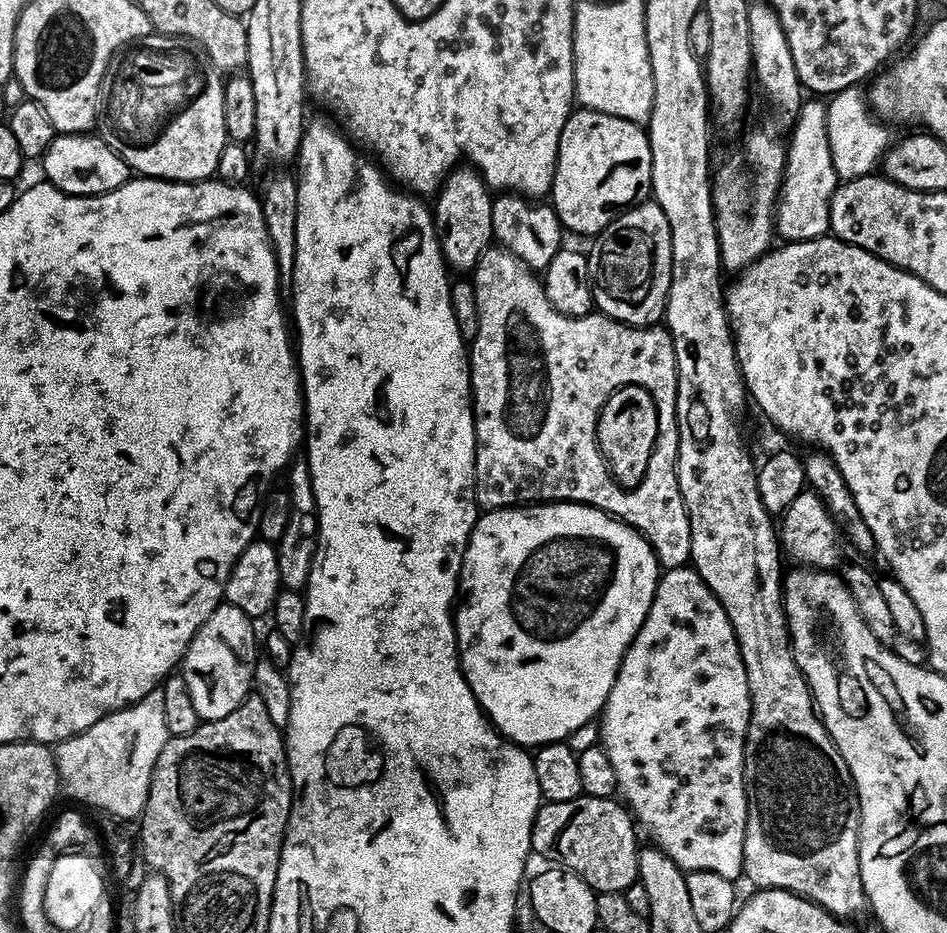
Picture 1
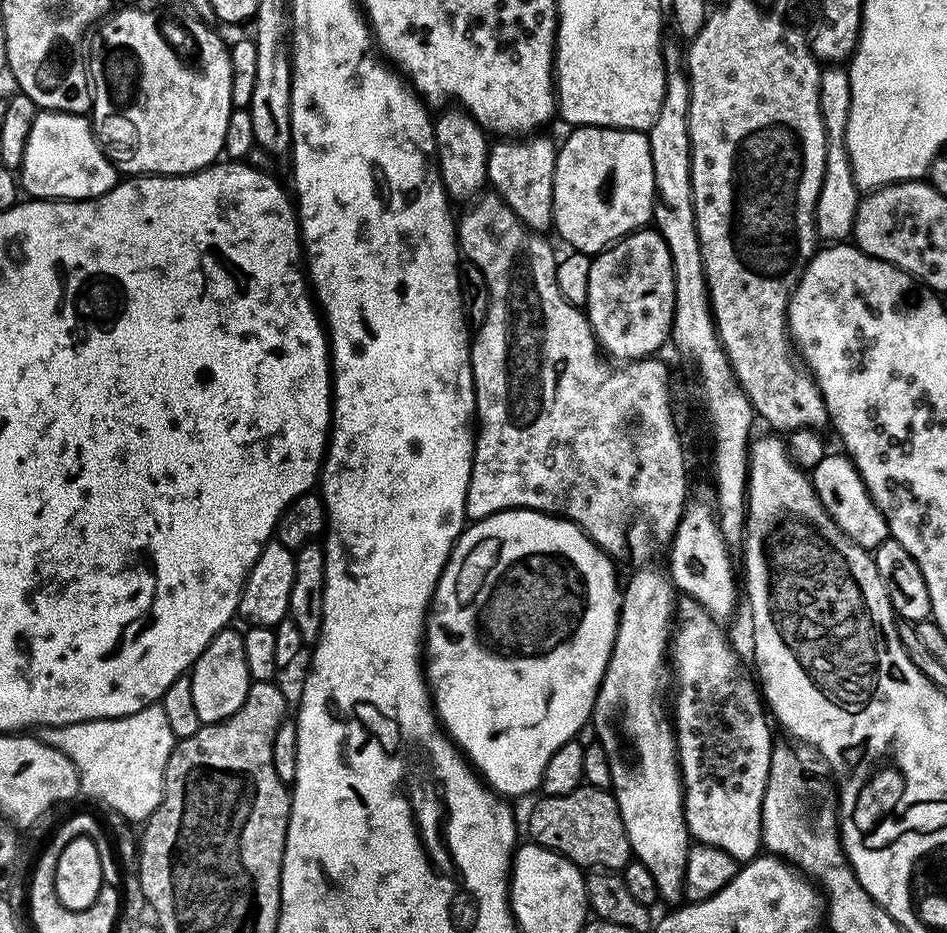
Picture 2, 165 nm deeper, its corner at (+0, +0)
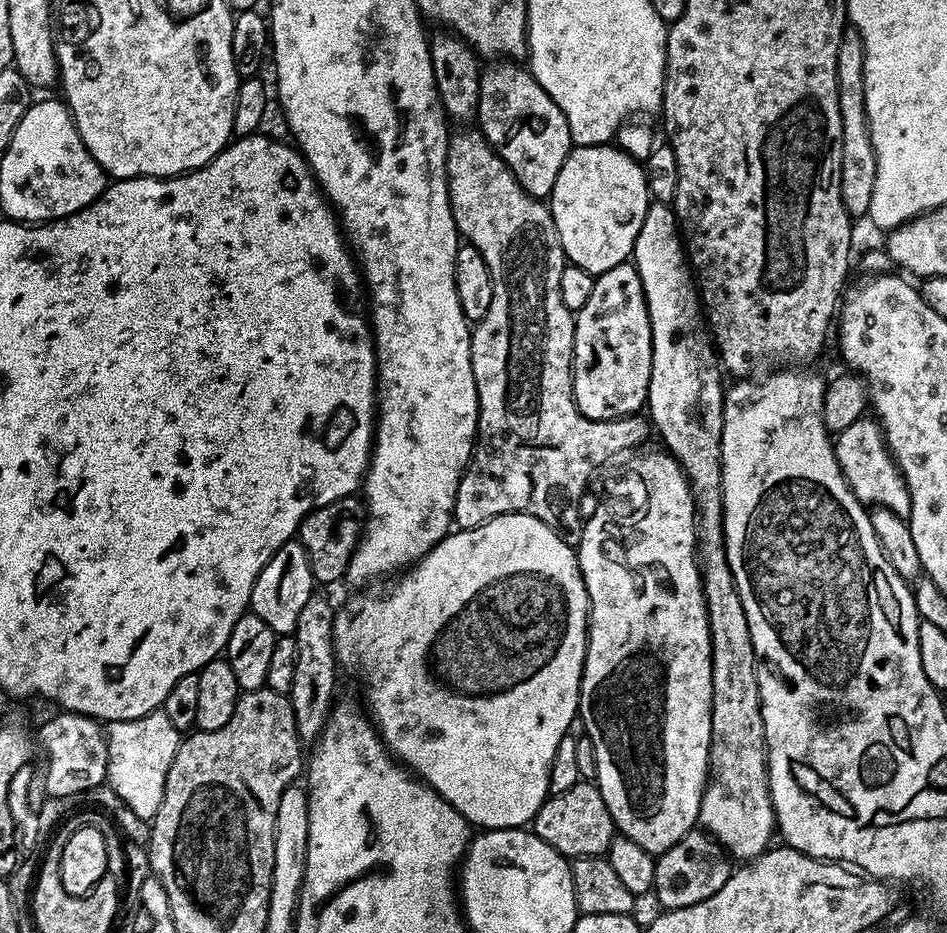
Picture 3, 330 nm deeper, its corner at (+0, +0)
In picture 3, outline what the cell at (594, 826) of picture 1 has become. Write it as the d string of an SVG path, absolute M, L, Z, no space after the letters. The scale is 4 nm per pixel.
M592 782L575 784L570 786L570 790L557 796L549 795L536 812L534 831L538 838L542 838L542 842L546 842L566 858L604 856L612 837L617 835L610 810L606 810L606 802L602 802L602 794Z

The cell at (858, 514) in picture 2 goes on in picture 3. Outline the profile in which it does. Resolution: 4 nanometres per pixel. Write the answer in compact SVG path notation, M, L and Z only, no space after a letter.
M861 418L858 422L854 422L854 426L846 426L846 430L842 430L835 437L834 447L840 473L846 478L850 490L858 497L861 504L885 508L898 514L898 518L908 519L910 490L887 444L884 443L884 434L880 431L880 425L875 419Z

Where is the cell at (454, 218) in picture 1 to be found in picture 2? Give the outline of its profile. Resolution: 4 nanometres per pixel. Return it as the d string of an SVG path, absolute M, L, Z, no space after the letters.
M448 106L441 112L444 113L440 117L438 115L435 117L432 129L444 190L448 194L449 201L471 202L485 191L488 184L490 136L465 108Z

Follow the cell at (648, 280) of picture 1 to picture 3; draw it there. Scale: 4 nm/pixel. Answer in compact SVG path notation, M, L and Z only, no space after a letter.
M625 262L606 270L594 279L594 290L586 306L575 313L576 329L572 347L572 396L578 410L591 420L617 420L619 416L637 415L648 403L652 377L652 331L642 278L635 263Z

